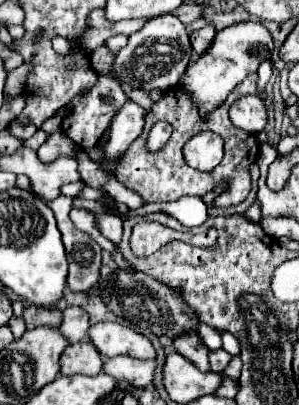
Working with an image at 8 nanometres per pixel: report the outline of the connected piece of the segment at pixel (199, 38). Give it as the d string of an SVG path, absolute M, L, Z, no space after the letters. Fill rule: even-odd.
M212 24L204 26L202 30L196 30L190 34L190 42L192 42L192 48L194 52L200 56L204 54L204 50L208 50L208 46L212 46L212 38L216 36L216 28Z

